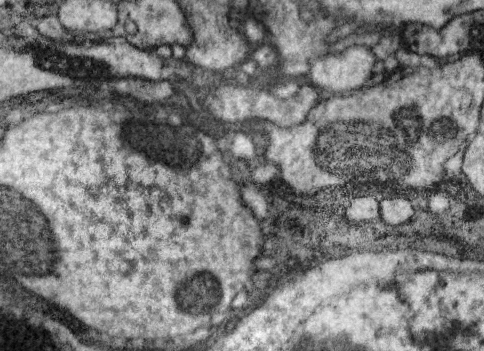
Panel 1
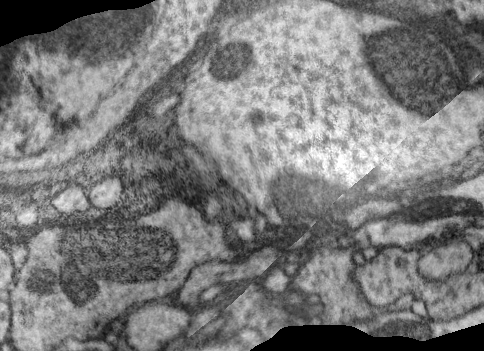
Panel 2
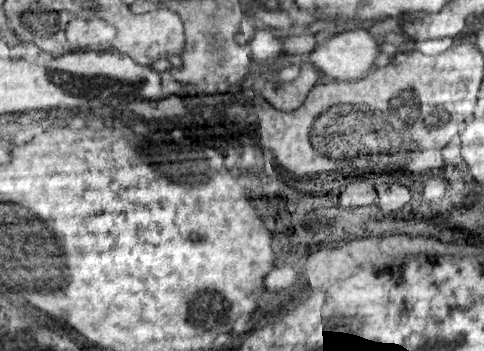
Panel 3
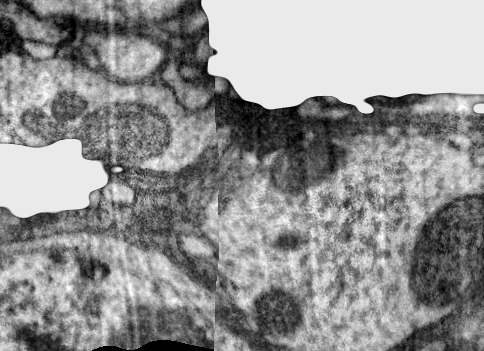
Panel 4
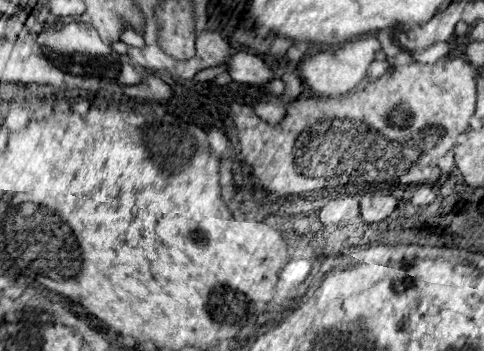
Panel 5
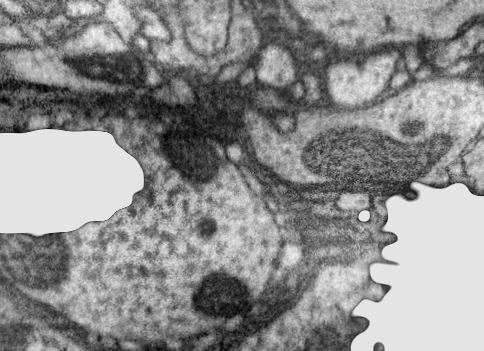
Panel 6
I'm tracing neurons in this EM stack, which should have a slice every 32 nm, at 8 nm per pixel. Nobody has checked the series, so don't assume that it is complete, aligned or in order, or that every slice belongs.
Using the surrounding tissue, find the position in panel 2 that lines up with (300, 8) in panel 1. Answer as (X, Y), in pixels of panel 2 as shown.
(257, 338)

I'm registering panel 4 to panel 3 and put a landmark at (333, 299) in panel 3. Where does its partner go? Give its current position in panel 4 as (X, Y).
(150, 293)

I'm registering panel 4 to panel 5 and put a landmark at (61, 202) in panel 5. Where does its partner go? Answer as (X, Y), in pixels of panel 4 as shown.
(442, 196)

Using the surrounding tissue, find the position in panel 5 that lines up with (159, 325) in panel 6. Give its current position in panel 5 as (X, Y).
(178, 334)

